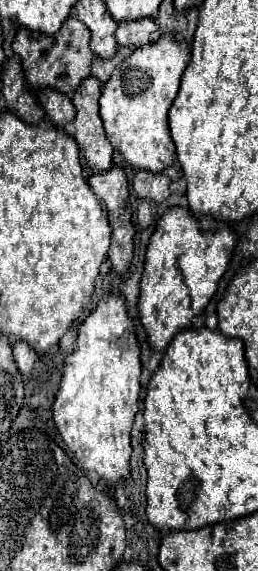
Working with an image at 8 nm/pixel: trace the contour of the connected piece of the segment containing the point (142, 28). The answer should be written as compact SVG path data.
M143 17L143 19L135 19L129 23L119 23L117 31L115 31L115 39L119 45L123 47L143 47L145 43L151 43L155 37L159 35L159 29L155 25L153 19Z

